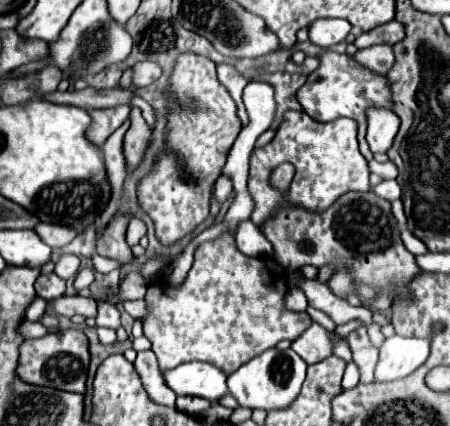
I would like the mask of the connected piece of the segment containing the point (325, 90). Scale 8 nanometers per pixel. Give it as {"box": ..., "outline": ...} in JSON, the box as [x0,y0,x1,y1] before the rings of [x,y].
{"box":[297,51,393,161],"outline":[[[327,51],[319,55],[321,65],[307,77],[305,84],[297,91],[297,101],[301,103],[303,111],[307,111],[315,121],[329,121],[337,117],[355,119],[359,125],[359,149],[367,161],[373,159],[369,145],[365,141],[367,129],[367,109],[383,107],[393,109],[391,85],[385,75],[369,71],[365,65],[357,63],[351,55],[339,55],[335,51]]]}

